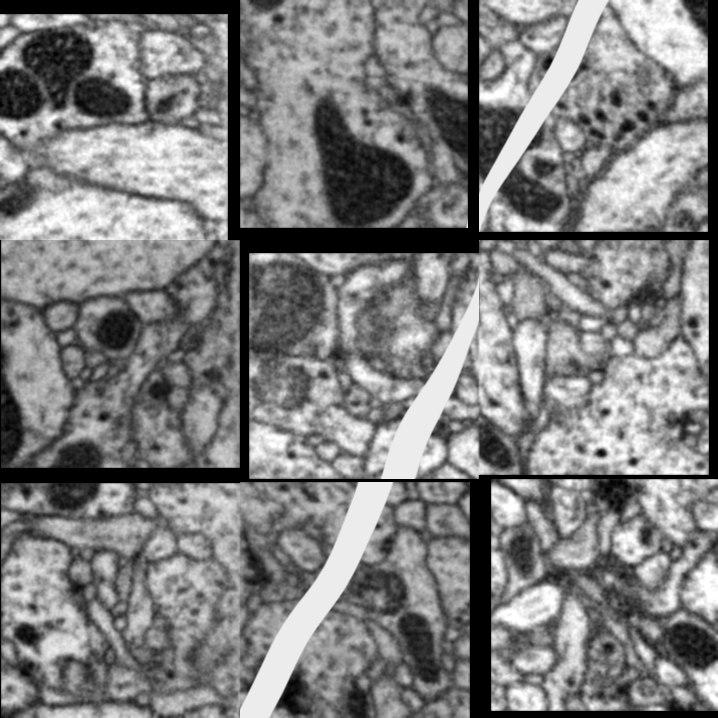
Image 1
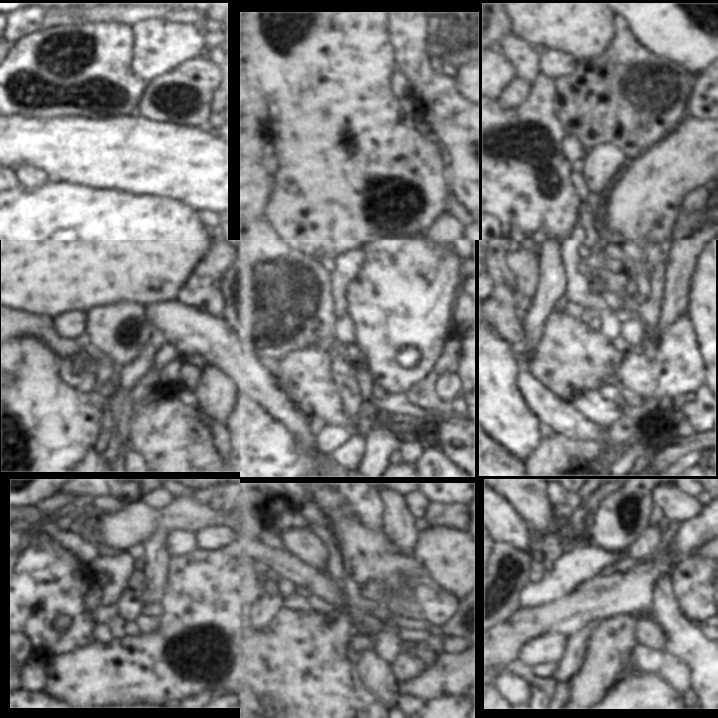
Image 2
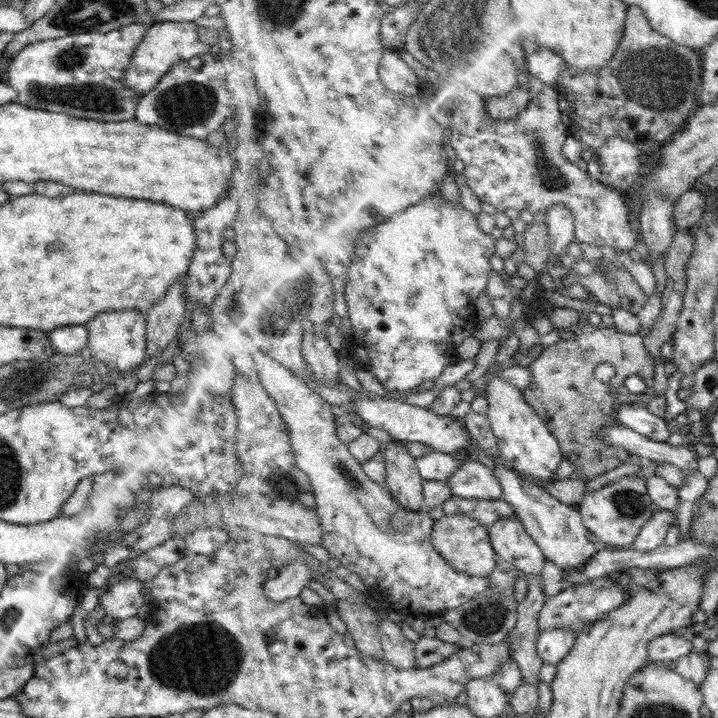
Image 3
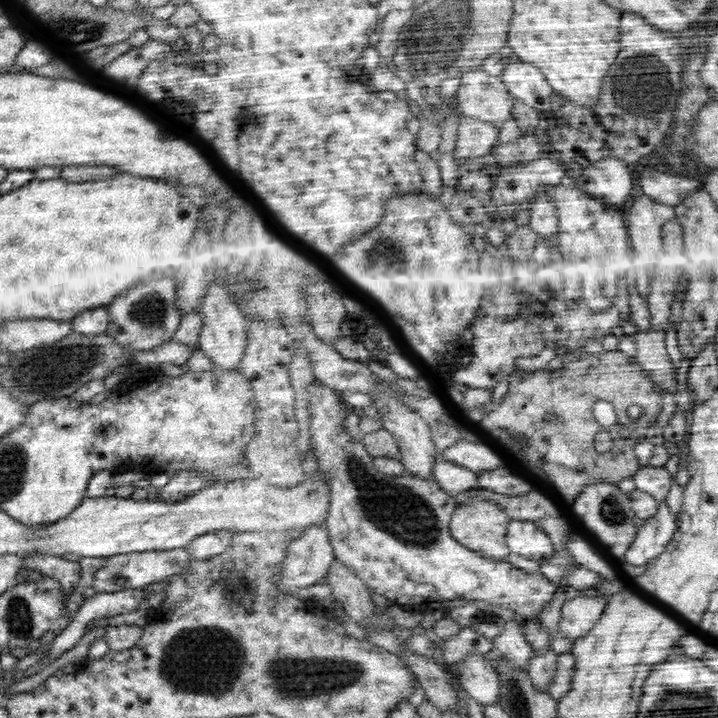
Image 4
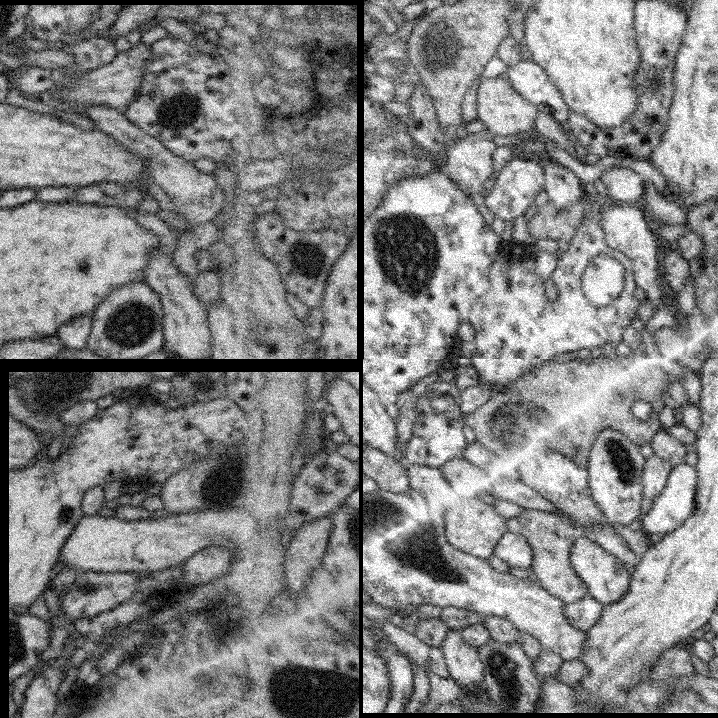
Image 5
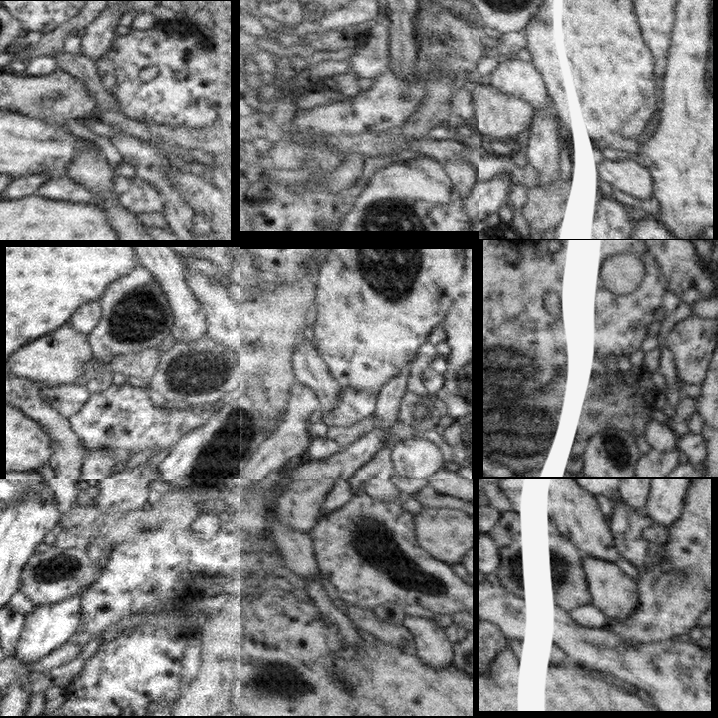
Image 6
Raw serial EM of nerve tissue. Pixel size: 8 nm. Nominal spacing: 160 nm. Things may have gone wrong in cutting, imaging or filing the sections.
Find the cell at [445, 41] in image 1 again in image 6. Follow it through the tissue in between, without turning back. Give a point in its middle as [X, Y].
[506, 117]

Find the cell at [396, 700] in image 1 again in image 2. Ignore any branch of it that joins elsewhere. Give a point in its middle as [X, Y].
[379, 675]

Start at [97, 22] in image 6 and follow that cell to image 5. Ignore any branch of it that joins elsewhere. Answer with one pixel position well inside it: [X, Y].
[132, 18]

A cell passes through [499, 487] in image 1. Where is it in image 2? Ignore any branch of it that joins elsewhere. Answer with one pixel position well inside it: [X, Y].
[506, 523]

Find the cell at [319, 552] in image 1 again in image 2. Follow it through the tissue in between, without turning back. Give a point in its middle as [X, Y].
[301, 542]

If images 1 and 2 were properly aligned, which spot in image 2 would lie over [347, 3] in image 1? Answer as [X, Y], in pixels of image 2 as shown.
[367, 31]

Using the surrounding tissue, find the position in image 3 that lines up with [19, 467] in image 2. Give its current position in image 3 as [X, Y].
[13, 480]

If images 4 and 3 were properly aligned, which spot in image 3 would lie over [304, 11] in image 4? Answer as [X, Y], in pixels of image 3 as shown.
[314, 7]

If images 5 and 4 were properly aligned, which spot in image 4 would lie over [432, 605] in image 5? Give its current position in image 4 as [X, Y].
[439, 603]

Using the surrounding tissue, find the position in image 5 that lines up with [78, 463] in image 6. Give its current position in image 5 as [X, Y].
[89, 471]

